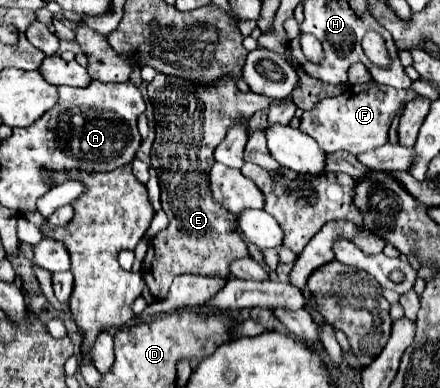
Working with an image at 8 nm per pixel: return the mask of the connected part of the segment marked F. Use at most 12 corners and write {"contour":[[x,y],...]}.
{"contour":[[358,84],[302,114],[324,152],[354,156],[388,142],[418,94]]}

